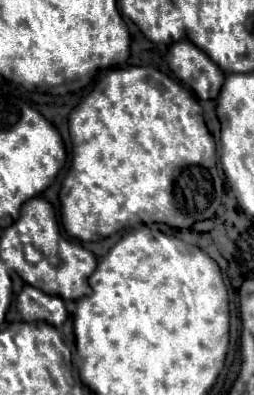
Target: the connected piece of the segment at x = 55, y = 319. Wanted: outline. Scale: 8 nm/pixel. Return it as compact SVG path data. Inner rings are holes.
M25 285L19 293L17 309L23 321L45 321L57 329L67 319L65 303L59 297L51 297L31 285Z

